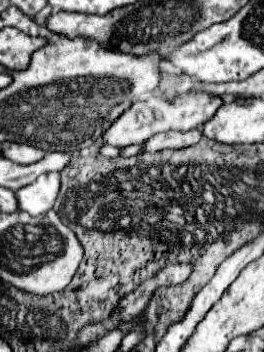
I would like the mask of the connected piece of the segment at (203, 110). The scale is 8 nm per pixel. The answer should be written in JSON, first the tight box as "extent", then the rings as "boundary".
{"extent":[103,92,223,146],"boundary":[[[189,92],[185,96],[175,98],[173,102],[165,100],[165,98],[147,98],[141,102],[135,102],[131,108],[127,108],[103,134],[103,142],[109,146],[129,146],[129,144],[143,144],[145,140],[149,140],[151,136],[159,134],[159,132],[169,132],[169,130],[193,130],[199,128],[201,122],[209,120],[209,116],[213,116],[217,112],[217,108],[223,104],[221,98],[215,96],[207,96],[207,94],[195,94]]]}

